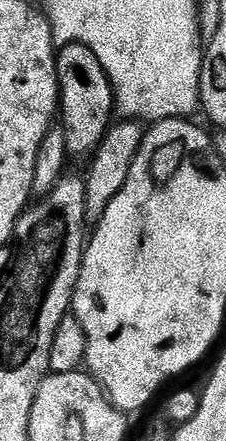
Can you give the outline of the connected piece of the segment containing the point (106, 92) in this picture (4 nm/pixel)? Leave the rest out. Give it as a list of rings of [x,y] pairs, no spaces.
[[[64,43],[57,48],[56,54],[56,73],[60,88],[60,125],[68,141],[68,153],[71,157],[93,156],[94,150],[110,130],[116,115],[114,87],[108,81],[108,73],[104,73],[104,65],[100,65],[100,57],[96,57],[96,53],[88,49],[88,45]]]

